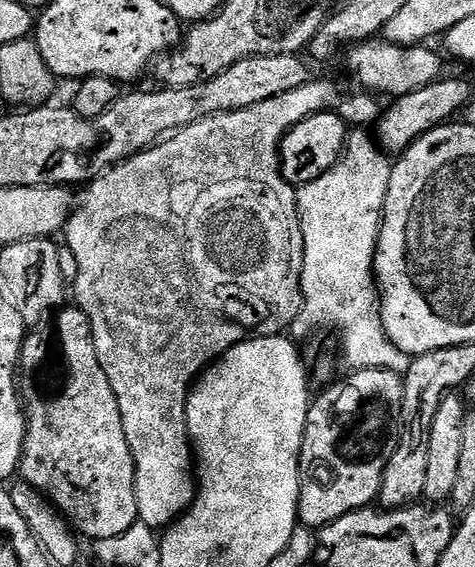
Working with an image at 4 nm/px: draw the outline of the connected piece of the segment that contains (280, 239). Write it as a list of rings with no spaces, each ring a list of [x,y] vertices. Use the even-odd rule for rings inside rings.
[[[313,77],[310,78],[308,83],[299,85],[299,89],[290,89],[287,93],[279,93],[279,97],[271,97],[271,101],[259,101],[259,105],[251,105],[247,109],[239,109],[238,111],[222,111],[219,115],[212,115],[206,119],[195,121],[186,127],[180,127],[172,135],[154,143],[147,150],[141,151],[138,155],[133,155],[130,159],[124,159],[119,165],[110,167],[108,171],[98,174],[84,188],[84,191],[86,190],[85,200],[82,203],[80,200],[79,206],[70,215],[68,223],[63,228],[63,236],[65,235],[64,246],[74,253],[78,261],[78,279],[75,282],[77,300],[75,300],[75,303],[80,311],[89,318],[89,329],[93,333],[93,344],[97,350],[99,365],[103,365],[103,373],[107,373],[107,381],[111,381],[111,389],[115,393],[115,401],[119,401],[119,417],[123,417],[123,433],[127,433],[127,445],[131,445],[131,453],[135,461],[135,473],[137,474],[135,477],[137,517],[140,522],[147,524],[149,527],[154,529],[168,528],[169,524],[180,519],[193,506],[193,498],[197,496],[198,480],[195,478],[195,456],[193,454],[193,444],[189,442],[189,430],[187,429],[187,401],[189,400],[189,392],[195,380],[209,364],[216,363],[221,358],[221,354],[224,351],[230,351],[236,343],[242,343],[245,339],[260,337],[262,335],[279,335],[288,332],[288,327],[292,328],[297,322],[297,314],[301,312],[301,274],[303,273],[305,250],[303,249],[301,218],[297,215],[297,191],[286,181],[281,172],[281,142],[286,133],[297,125],[299,121],[303,121],[312,115],[318,115],[321,111],[330,110],[338,102],[338,99],[337,87],[331,80]]]

